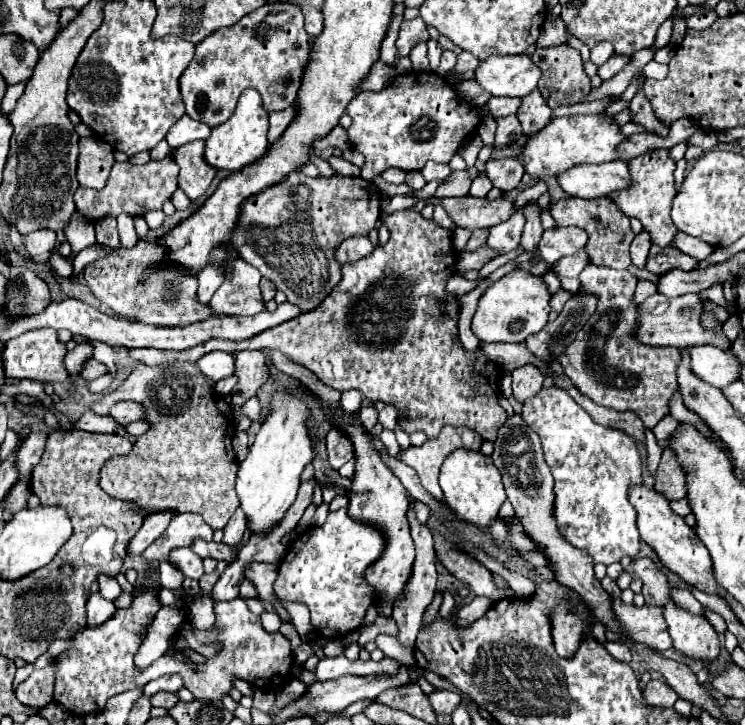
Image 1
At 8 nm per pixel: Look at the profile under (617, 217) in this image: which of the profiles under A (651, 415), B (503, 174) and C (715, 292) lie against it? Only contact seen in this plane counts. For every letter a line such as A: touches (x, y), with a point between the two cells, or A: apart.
A: touches (608, 267)
B: apart
C: apart

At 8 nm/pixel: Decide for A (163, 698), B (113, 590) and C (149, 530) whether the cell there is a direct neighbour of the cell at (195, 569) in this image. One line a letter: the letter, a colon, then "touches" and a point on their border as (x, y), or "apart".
A: apart
B: apart
C: apart

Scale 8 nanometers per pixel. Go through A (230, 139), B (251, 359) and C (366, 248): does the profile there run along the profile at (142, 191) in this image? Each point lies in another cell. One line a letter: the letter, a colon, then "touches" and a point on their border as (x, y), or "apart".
A: apart
B: apart
C: apart

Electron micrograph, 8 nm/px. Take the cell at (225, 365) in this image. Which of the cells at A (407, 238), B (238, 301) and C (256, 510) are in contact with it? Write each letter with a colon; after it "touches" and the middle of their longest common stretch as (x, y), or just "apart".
A: touches (214, 351)
B: apart
C: apart

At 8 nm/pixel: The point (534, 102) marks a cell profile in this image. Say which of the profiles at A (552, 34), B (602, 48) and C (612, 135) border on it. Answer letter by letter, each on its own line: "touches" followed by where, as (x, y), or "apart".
A: apart
B: apart
C: touches (540, 129)

